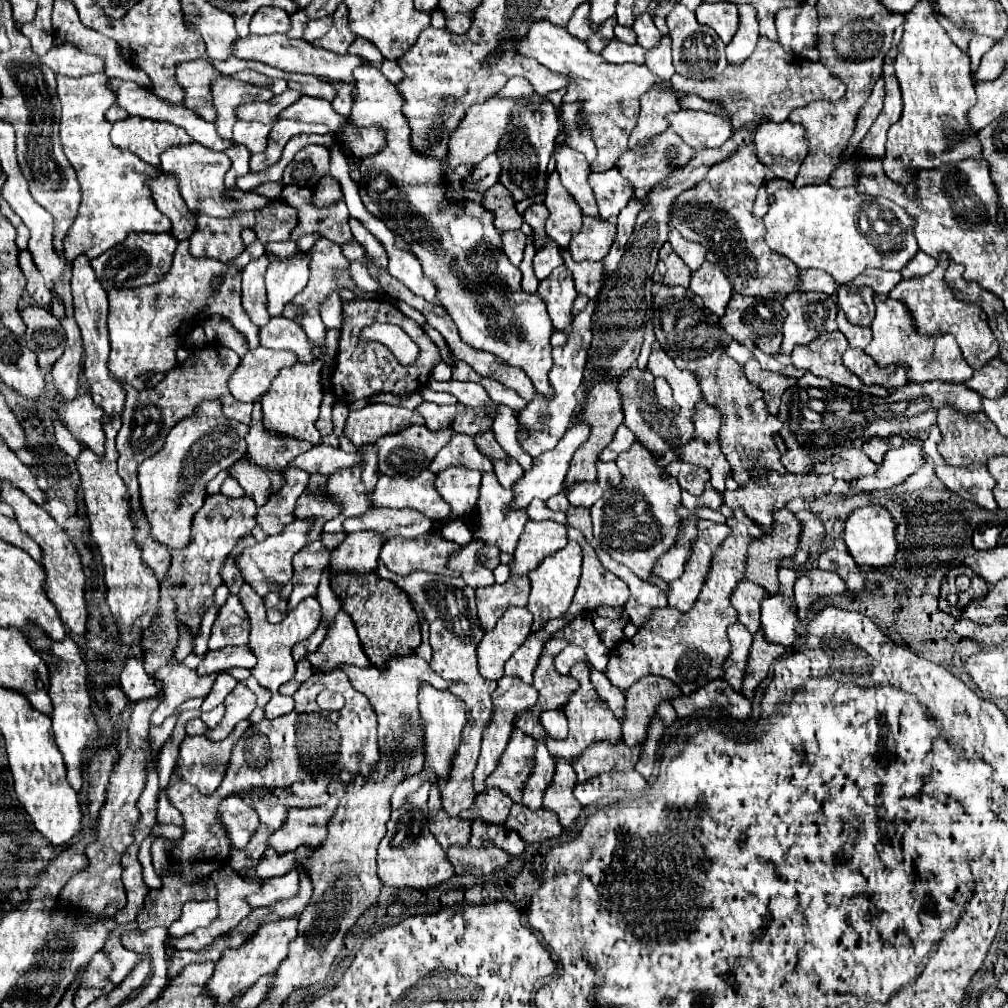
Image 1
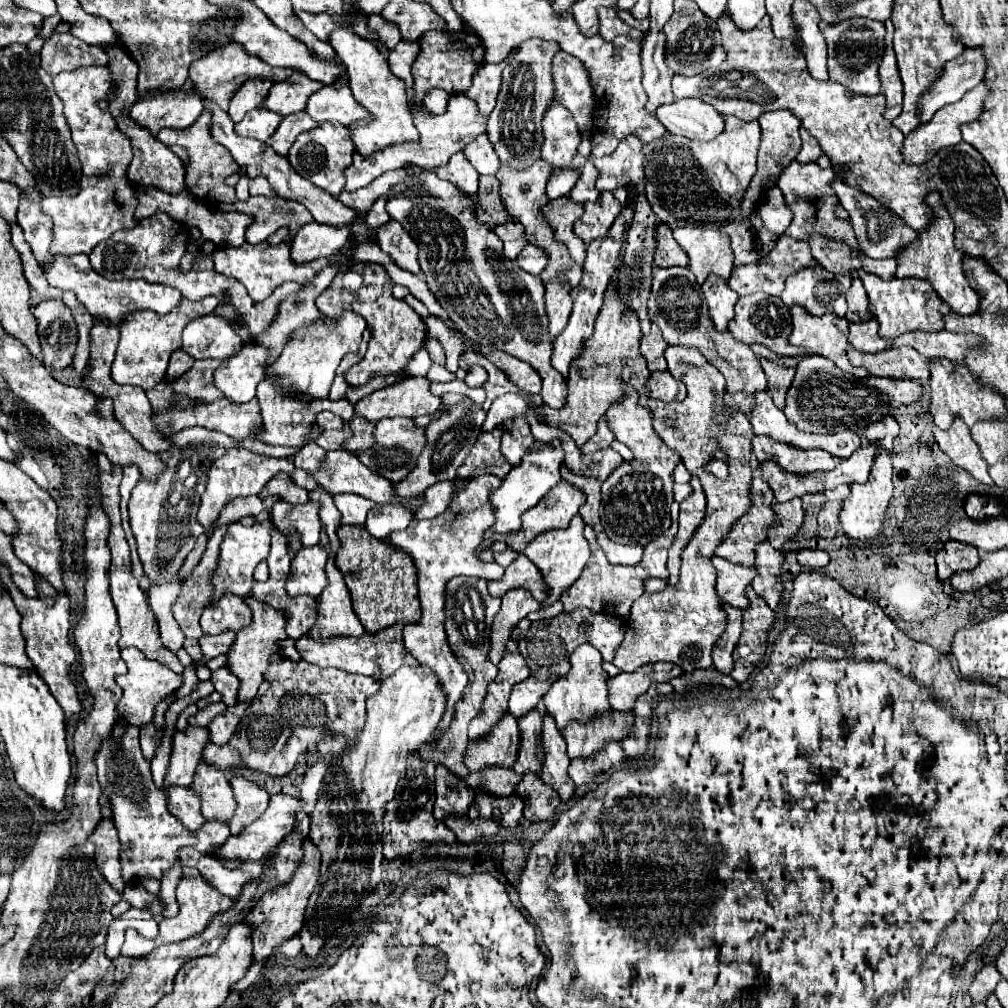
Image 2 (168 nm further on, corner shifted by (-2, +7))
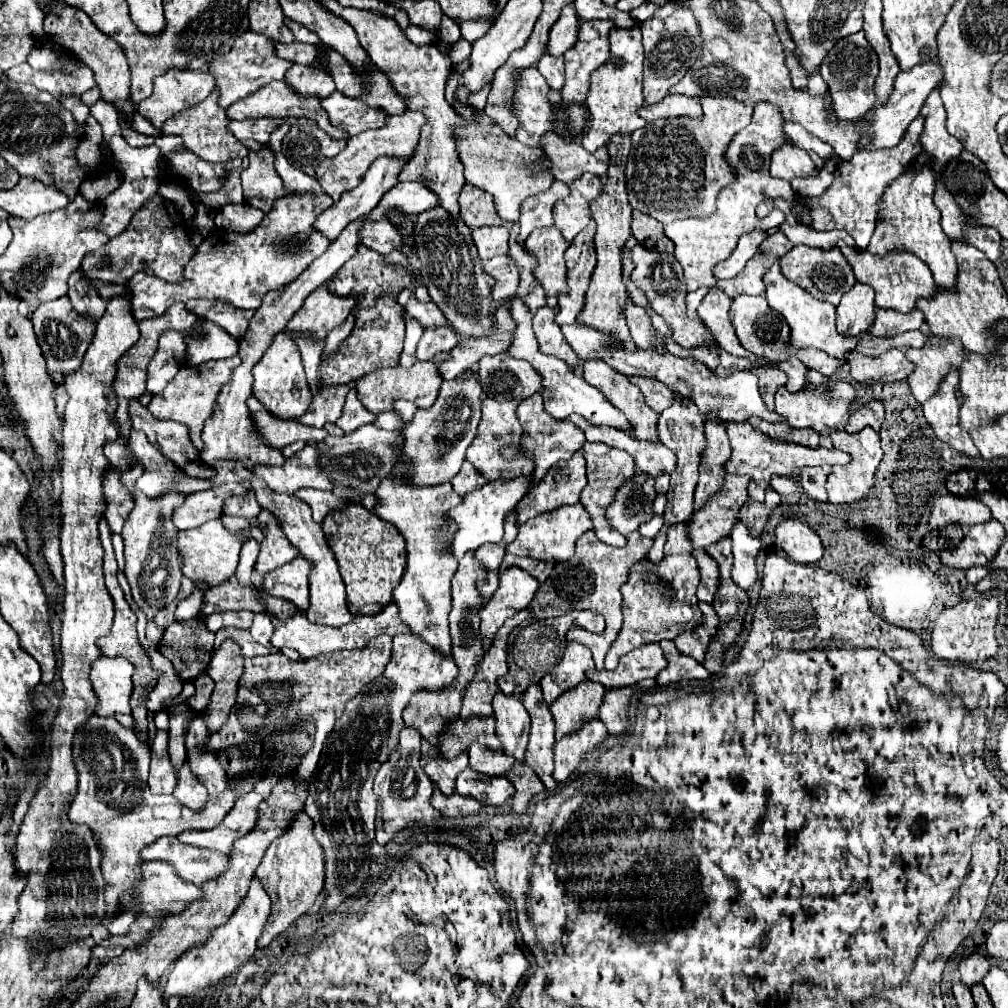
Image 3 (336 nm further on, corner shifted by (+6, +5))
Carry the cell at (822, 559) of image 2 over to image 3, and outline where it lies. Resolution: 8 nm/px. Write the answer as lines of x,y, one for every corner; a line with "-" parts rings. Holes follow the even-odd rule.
800,520
780,522
776,528
776,540
788,558
798,564
816,564
824,554
818,534

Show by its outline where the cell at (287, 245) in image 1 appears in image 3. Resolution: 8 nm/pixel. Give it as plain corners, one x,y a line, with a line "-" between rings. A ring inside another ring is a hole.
214,90
200,106
194,106
192,110
186,110
186,114
178,114
176,118
170,118
162,126
160,134
162,136
166,136
166,134
180,136
184,140
184,146
206,162
228,162
234,158
246,158
248,150
244,150
244,146
240,146
240,142
236,138
232,138
232,134
228,134
226,126
230,120
226,118
226,110
220,110
216,106
216,100
218,100
218,94

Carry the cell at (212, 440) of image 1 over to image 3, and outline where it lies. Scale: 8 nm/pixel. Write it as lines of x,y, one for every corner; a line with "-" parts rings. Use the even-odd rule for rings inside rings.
166,492
160,498
148,500
148,498
134,498
134,508
128,514
122,530
124,538
124,556
126,556
126,578
132,588
134,602
140,606
140,610
148,616
148,628
146,636
154,642
160,642
162,632
154,626
152,616
168,606
180,592
182,582
182,556
176,544
176,526
172,524
172,514
178,506
182,506
184,498
188,494
184,492

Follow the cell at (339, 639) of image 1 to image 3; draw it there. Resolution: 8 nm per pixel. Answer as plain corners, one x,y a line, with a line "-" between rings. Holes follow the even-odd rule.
254,478
250,484
252,484
252,490
256,494
258,504
264,510
270,510
274,516
280,516
282,532
286,534
286,538
300,550
300,554
306,560
310,560
314,564
314,570
310,574
310,608
304,612
306,618
310,622
314,622
314,624
326,624
326,626
344,626
344,624
352,622
354,616
350,614
350,610
346,606
344,582
340,578
336,558
334,558
332,550
328,548
328,544
324,540
322,526
312,520
310,506
306,502
302,502
300,498
292,496
292,494
276,494
276,492
272,492
268,488
268,484
262,482
260,478

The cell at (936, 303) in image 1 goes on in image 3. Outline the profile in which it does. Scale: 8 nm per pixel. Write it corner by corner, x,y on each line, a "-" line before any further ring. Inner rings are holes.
924,166
920,174
914,174
912,168
900,174
900,178
896,178
884,192
884,198
880,202
880,218
876,220
876,230
866,250
880,258
888,254
910,252
932,270
932,276
940,290
956,292
958,264
950,250
950,238
944,234
940,226
940,212
934,204
934,190
936,180
928,166

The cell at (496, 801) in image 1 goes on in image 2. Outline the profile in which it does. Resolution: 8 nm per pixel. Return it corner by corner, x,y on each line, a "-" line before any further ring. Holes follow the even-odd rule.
484,768
484,772
470,772
468,784
482,788
494,796
510,796
516,792
516,784
522,776
516,776
512,768

